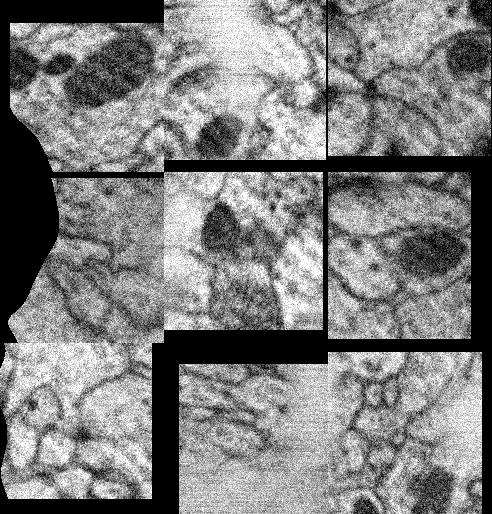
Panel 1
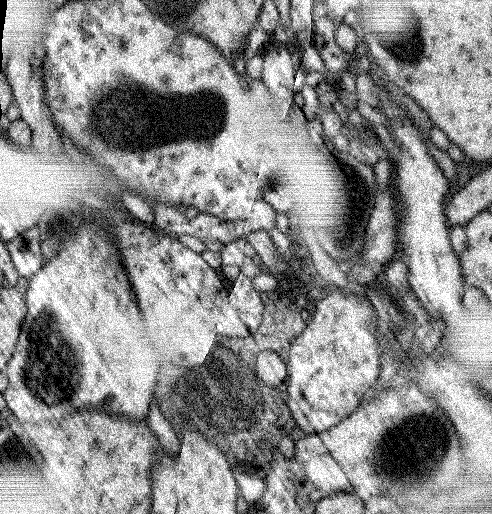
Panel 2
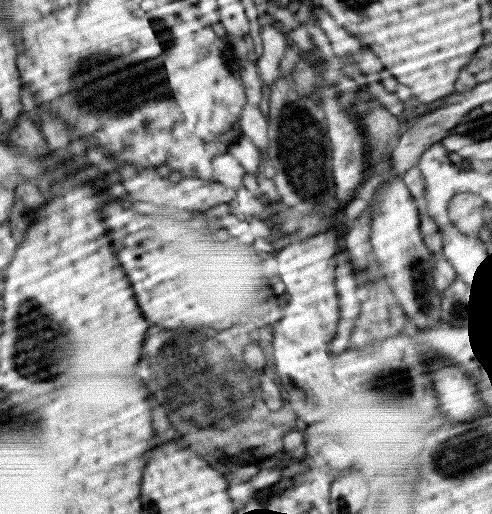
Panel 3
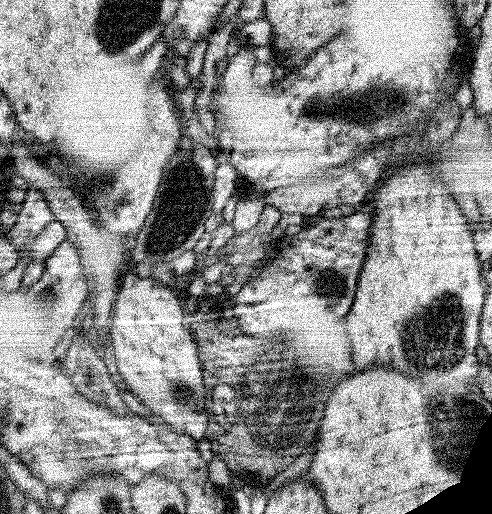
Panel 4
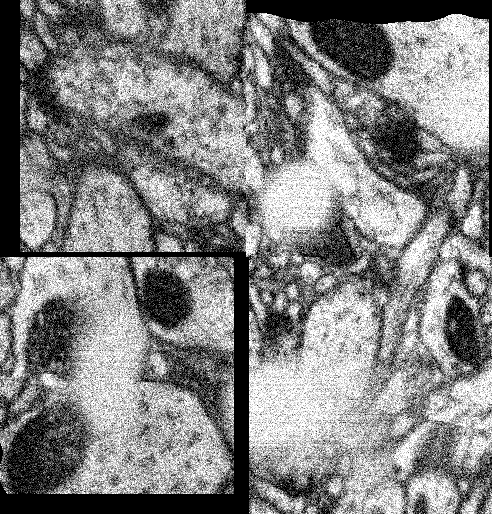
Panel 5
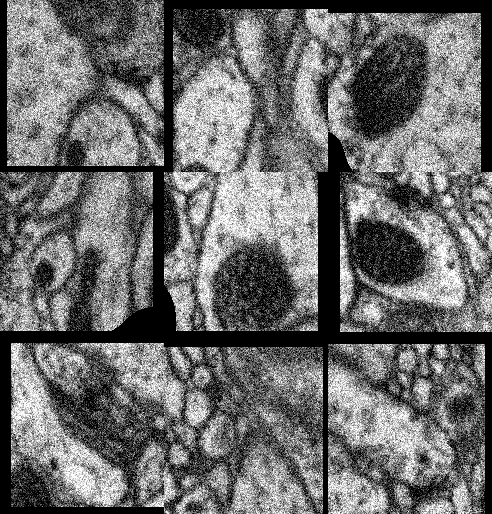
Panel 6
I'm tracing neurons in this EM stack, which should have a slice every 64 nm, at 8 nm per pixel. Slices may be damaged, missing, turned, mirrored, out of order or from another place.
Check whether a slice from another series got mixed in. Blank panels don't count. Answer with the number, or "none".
1

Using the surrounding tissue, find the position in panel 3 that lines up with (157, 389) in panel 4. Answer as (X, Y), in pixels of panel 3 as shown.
(327, 382)

